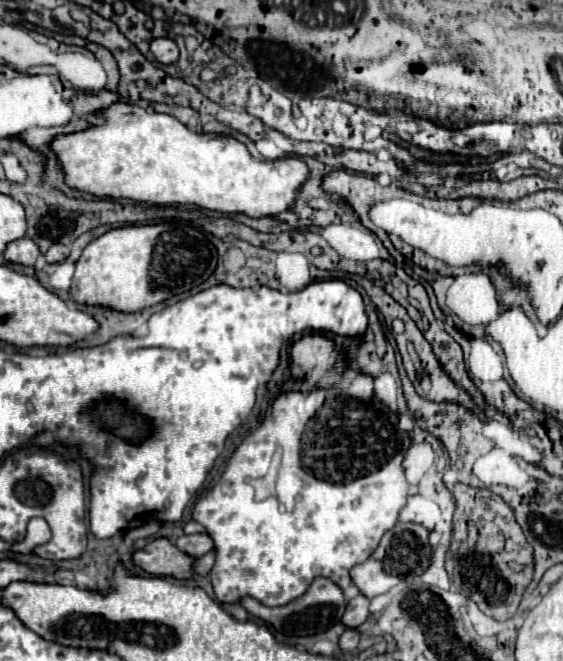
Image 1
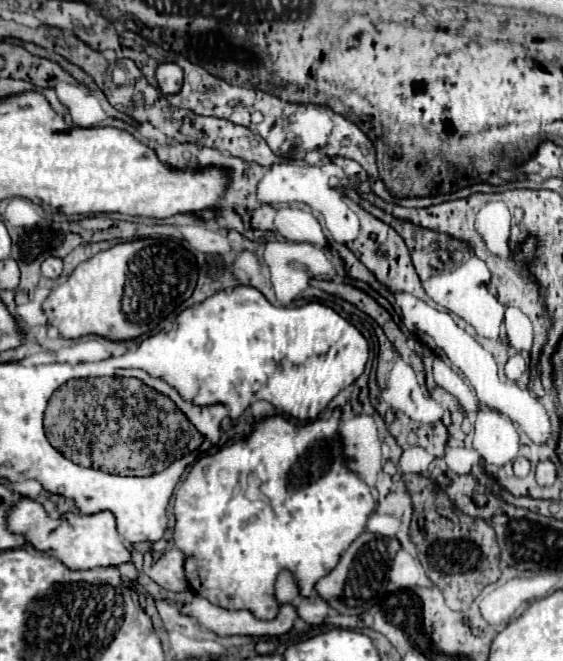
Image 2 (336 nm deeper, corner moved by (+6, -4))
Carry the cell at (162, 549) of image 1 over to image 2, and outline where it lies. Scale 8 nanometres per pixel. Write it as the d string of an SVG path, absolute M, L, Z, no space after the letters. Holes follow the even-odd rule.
M18 497L16 505L12 505L8 513L8 529L16 535L22 535L32 549L44 553L48 557L56 557L68 569L92 569L92 567L108 567L130 561L130 551L122 543L116 531L116 519L108 511L100 513L62 513L58 519L50 517L44 505L30 497Z

